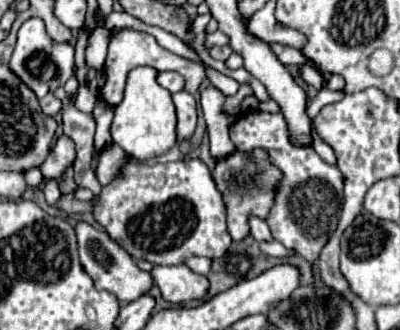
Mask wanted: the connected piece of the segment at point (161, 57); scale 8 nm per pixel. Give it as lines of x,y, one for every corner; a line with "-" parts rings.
119,30
117,34
111,36
111,42
109,42
109,54
107,54
107,60
105,60
105,72
107,72
107,82
101,90
101,98
109,104
109,106
117,106
123,98
123,92
125,92
125,82
127,82
127,74
129,70
137,68
137,66
151,66
159,72
163,70
173,70
173,72
179,72
183,78
185,78
185,90
195,94
199,90
199,86
203,84
203,80
207,78
205,74
205,66
199,64
199,62
193,62
193,60
187,60
183,56
177,56
165,48
161,48
157,44
157,40
147,34
147,32
139,32
139,30

